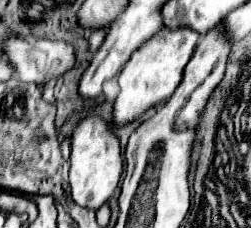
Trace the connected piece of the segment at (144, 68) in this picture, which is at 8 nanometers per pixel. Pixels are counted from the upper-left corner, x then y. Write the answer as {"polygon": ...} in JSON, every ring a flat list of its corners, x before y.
{"polygon":[[161,27,151,39,147,39,131,55,131,59,125,63,123,71,119,73,119,89,121,91,117,95,115,111,113,111,115,125,131,123,143,111,155,107,159,101,165,101,173,95,177,85,181,83,183,69,189,63,193,51,195,51,197,39,199,39,199,33,195,33,193,29,187,29,187,27,177,27,177,29]]}

